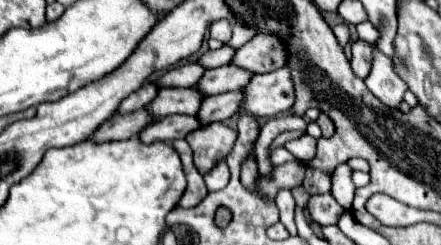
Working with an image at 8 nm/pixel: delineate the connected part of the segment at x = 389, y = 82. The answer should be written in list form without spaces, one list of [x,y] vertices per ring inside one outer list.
[[[380,50],[374,52],[372,70],[368,78],[364,80],[368,90],[388,108],[400,108],[402,96],[406,92],[406,84],[398,78],[398,74],[392,70],[392,60],[384,56]]]

